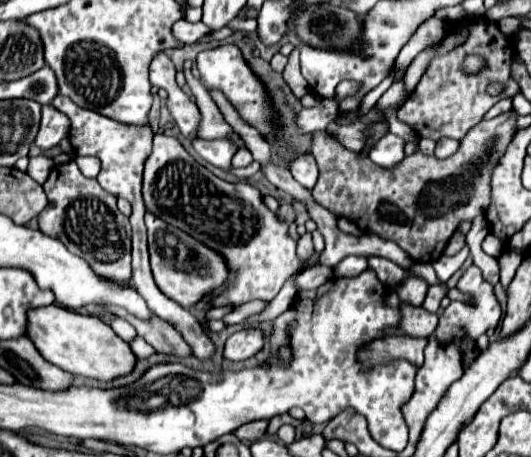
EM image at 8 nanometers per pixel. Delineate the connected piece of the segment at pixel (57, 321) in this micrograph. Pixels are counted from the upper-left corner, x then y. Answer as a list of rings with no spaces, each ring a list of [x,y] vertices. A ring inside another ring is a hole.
[[[60,305],[30,309],[26,337],[34,343],[34,347],[46,361],[72,375],[84,375],[98,381],[112,381],[120,375],[128,375],[136,363],[136,357],[128,343],[122,341],[110,325],[106,325],[98,317],[80,315]]]

